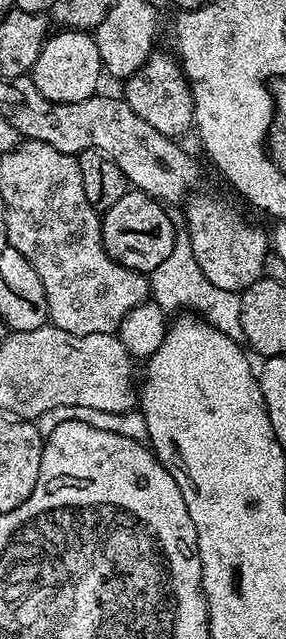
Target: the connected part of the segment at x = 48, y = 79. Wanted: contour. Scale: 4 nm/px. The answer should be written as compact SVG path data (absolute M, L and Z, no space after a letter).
M70 27L64 30L64 33L52 32L48 36L29 76L45 99L53 103L81 103L81 99L89 99L100 92L99 76L104 76L105 70L97 43L90 32Z

